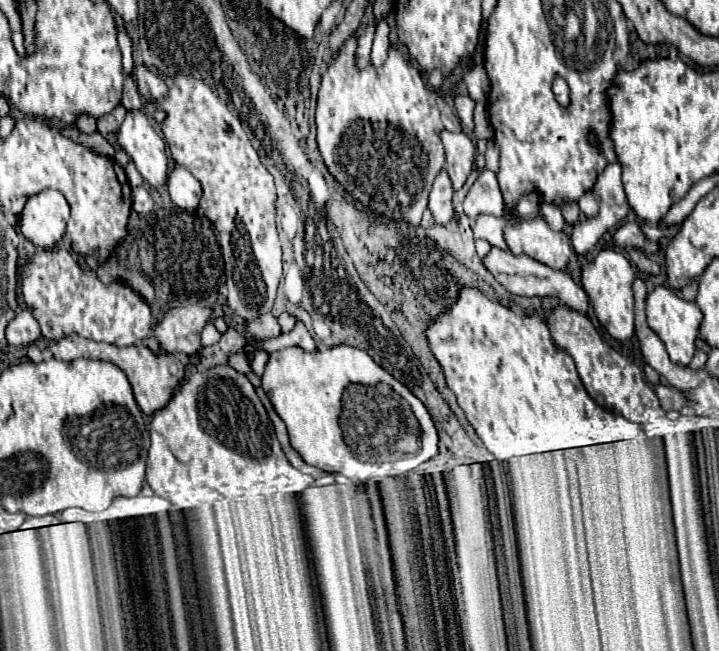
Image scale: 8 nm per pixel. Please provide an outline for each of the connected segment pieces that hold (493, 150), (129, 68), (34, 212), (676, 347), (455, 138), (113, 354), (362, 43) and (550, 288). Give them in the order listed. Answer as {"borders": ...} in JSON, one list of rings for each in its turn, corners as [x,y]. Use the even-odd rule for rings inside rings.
{"borders":[[[[489,141],[489,143],[487,143],[485,161],[487,161],[487,167],[489,167],[491,171],[495,171],[495,173],[497,173],[497,169],[499,169],[499,147],[497,147],[493,141]]],[[[117,21],[117,43],[123,55],[123,71],[125,75],[131,75],[133,73],[133,41],[121,21]]],[[[45,189],[25,203],[21,213],[21,233],[37,247],[55,247],[69,221],[69,203],[59,191]]],[[[659,285],[647,295],[647,323],[657,333],[657,337],[663,341],[669,359],[677,365],[689,365],[689,361],[695,355],[695,339],[699,335],[703,313],[695,303],[689,303],[681,297],[677,297],[671,289]]],[[[441,131],[439,137],[445,147],[445,169],[453,181],[453,189],[457,191],[467,181],[477,151],[473,141],[465,133]]],[[[69,335],[69,337],[63,337],[61,341],[53,343],[49,349],[57,359],[63,359],[63,361],[73,361],[77,357],[85,357],[85,359],[99,359],[99,361],[109,361],[109,363],[117,365],[127,375],[127,379],[133,387],[133,393],[135,393],[135,401],[141,407],[141,411],[147,415],[165,407],[165,403],[169,403],[169,399],[173,397],[177,383],[181,383],[181,379],[185,377],[185,365],[177,355],[155,353],[145,345],[117,347],[111,343],[97,343],[97,341],[79,337],[79,335]],[[171,365],[175,365],[173,373],[171,373]]],[[[367,25],[363,35],[357,41],[357,51],[355,51],[355,59],[357,59],[357,67],[367,67],[369,61],[369,53],[371,53],[371,43],[373,43],[373,35],[375,35],[375,27]]],[[[493,247],[485,257],[481,257],[481,263],[485,269],[491,271],[491,275],[513,295],[523,295],[523,297],[557,297],[561,299],[567,307],[575,309],[577,313],[587,315],[589,309],[589,301],[587,301],[587,293],[583,291],[581,285],[577,285],[573,281],[571,275],[567,275],[565,271],[555,271],[527,255],[513,255],[511,251],[501,251],[497,247]]]]}

